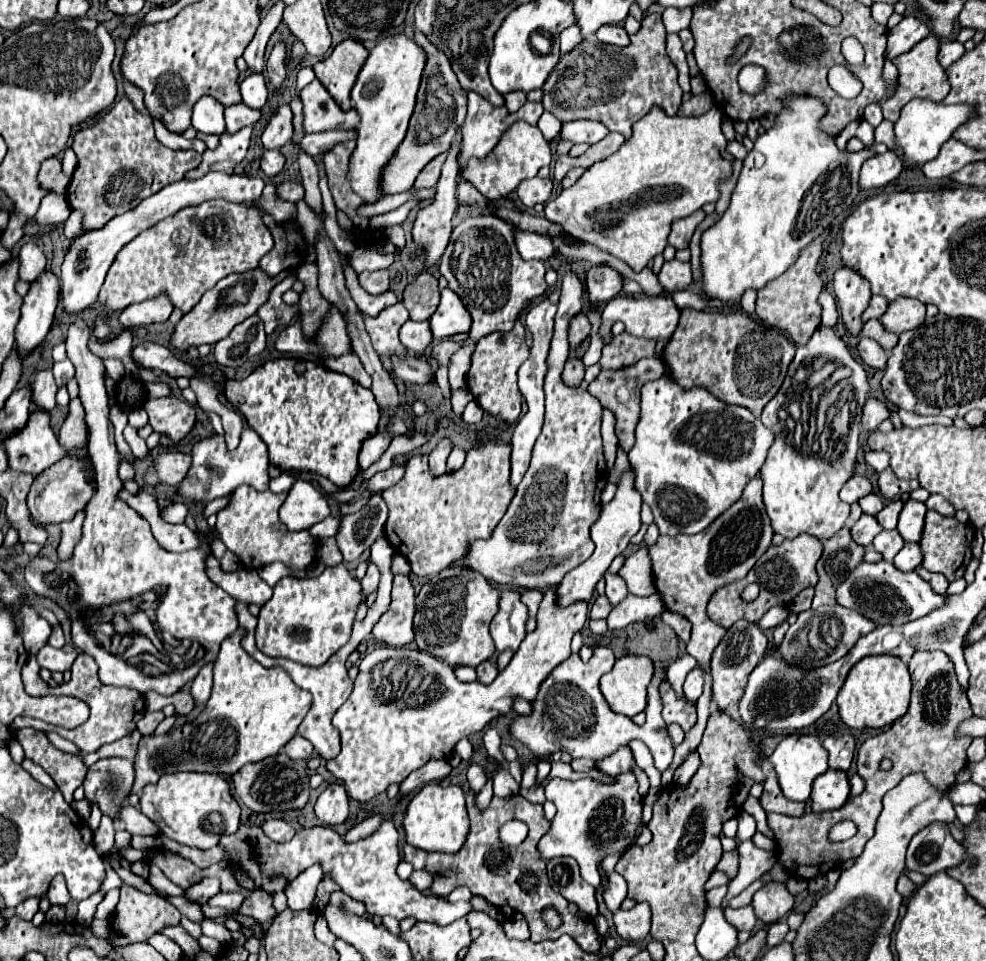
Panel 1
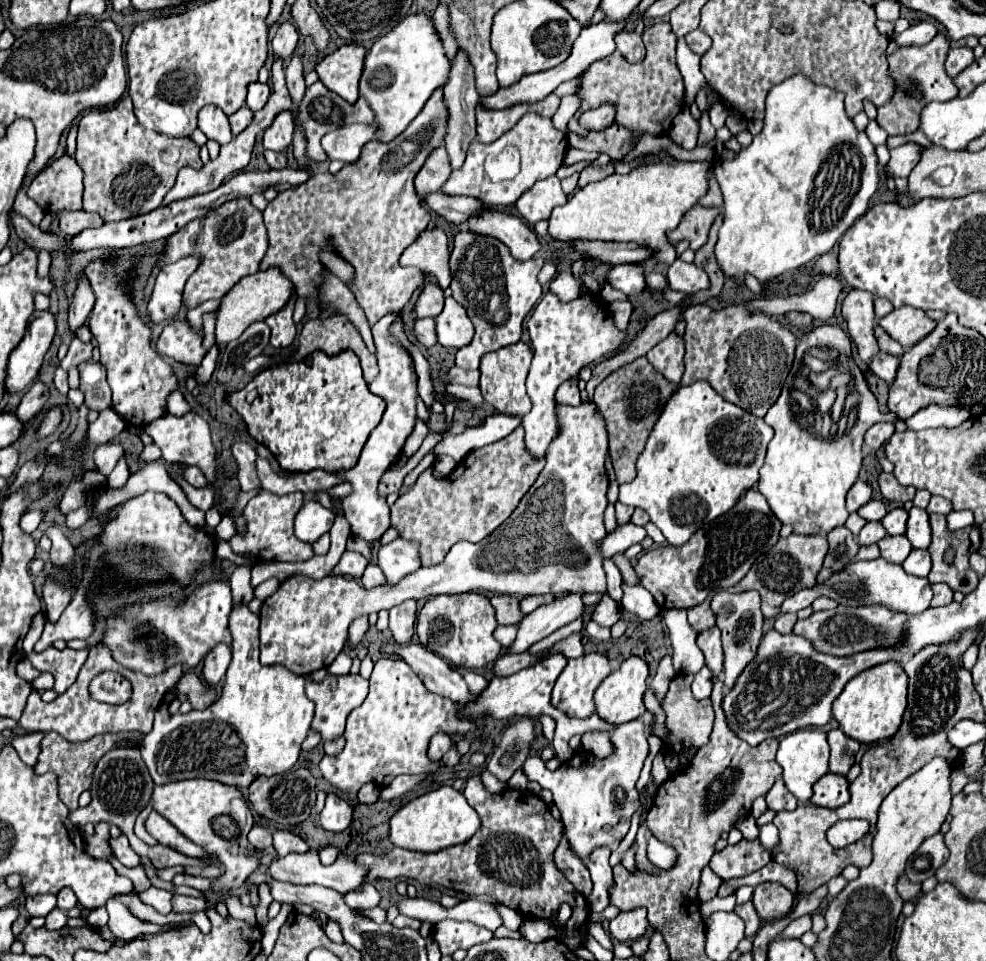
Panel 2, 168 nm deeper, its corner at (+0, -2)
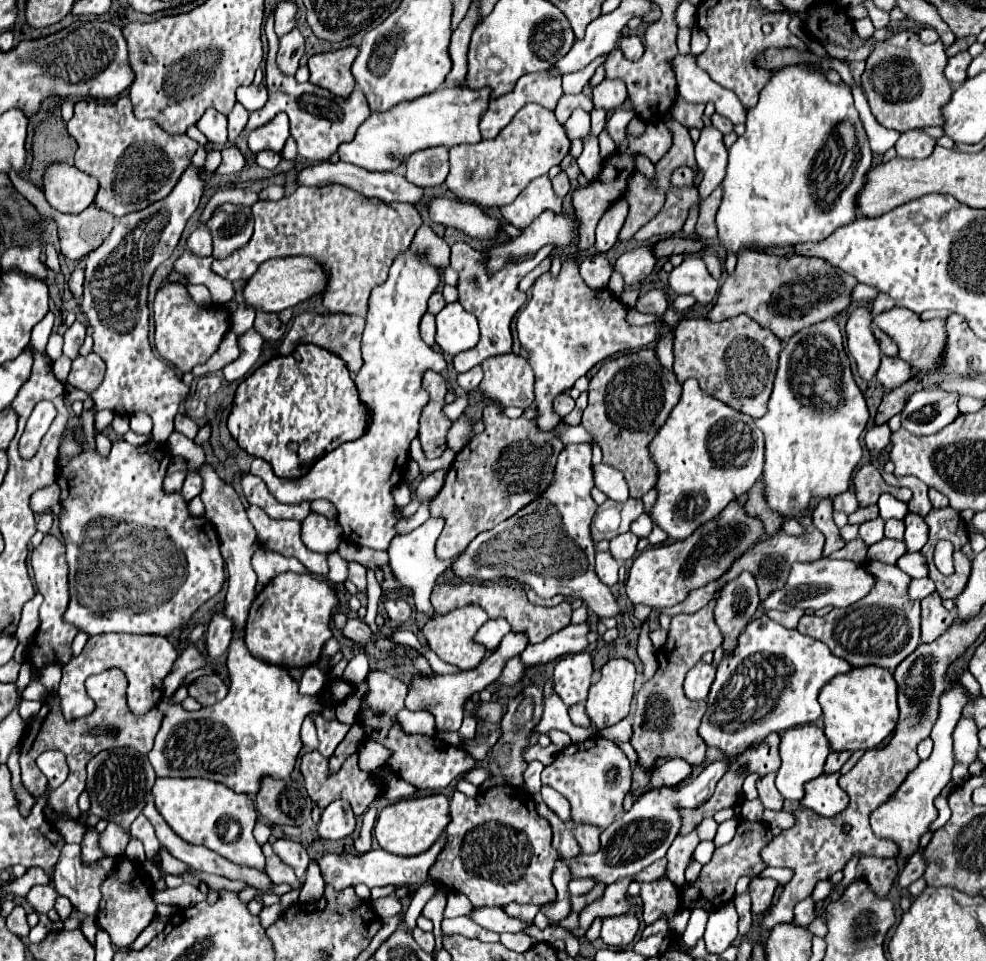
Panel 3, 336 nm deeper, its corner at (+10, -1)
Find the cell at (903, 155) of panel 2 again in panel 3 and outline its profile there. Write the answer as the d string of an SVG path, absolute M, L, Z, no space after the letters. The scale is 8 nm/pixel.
M919 129L901 133L899 141L895 143L897 157L903 157L903 159L923 159L933 151L933 147L935 147L935 139L925 135Z

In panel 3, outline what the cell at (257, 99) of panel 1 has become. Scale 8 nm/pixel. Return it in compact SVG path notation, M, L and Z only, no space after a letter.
M249 85L249 87L239 87L237 89L237 101L247 109L255 111L261 109L267 101L267 89L265 85Z

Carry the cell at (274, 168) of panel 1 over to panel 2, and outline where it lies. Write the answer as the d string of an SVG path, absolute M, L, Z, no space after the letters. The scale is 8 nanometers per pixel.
M265 150L265 158L267 158L269 166L275 168L275 170L287 168L287 158L285 158L283 152L271 152L271 150Z

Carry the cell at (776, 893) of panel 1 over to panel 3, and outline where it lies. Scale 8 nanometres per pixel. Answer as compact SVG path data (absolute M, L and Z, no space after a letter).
M753 877L749 883L749 895L751 895L751 909L753 913L761 915L771 907L773 895L777 889L777 881L775 879L761 879L761 877Z

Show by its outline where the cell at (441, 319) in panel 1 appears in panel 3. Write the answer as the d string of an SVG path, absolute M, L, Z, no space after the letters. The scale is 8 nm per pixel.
M457 301L447 303L437 313L437 335L435 341L447 355L457 355L477 345L479 327L475 315L467 313Z

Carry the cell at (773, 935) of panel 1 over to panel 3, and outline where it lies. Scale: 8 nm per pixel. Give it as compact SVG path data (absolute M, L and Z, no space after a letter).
M807 897L805 901L801 901L797 907L795 907L795 917L793 917L793 923L795 925L801 925L801 927L807 927L811 921L813 921L815 913L813 913L813 901Z

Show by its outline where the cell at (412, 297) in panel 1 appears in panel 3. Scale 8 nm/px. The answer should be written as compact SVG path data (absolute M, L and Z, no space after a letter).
M435 291L435 293L431 295L431 299L427 301L427 313L431 313L431 315L437 315L437 313L439 313L443 307L445 307L443 295L441 295L441 291Z

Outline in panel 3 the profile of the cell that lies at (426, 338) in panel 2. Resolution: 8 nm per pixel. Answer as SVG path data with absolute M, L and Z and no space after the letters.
M425 313L423 319L421 319L421 325L419 325L419 331L421 331L421 339L429 347L433 347L435 345L435 315Z

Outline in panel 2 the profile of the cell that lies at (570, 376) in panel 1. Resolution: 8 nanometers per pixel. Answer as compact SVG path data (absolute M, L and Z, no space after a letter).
M569 380L569 382L561 384L561 388L557 390L557 402L567 404L567 406L579 406L581 404L577 380Z

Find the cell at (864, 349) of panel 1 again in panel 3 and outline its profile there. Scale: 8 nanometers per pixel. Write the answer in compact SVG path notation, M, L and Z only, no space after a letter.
M881 357L881 365L875 377L889 391L905 383L909 377L913 377L913 373L911 373L911 365L905 363L901 357Z

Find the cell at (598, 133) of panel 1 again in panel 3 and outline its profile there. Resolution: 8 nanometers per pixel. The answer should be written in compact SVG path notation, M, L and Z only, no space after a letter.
M603 79L593 89L593 107L595 109L605 109L607 113L611 113L617 107L621 107L625 99L627 99L627 89L625 89L623 81Z

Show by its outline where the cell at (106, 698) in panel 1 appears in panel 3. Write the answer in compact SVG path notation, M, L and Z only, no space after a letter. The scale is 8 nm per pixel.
M103 633L103 635L93 635L89 637L83 653L75 659L71 659L67 665L63 665L63 677L59 685L59 705L63 711L63 717L67 721L75 721L79 717L91 715L91 709L95 709L95 703L91 697L85 693L85 679L101 667L119 667L125 677L129 679L129 693L127 693L127 705L129 711L135 717L143 717L151 707L157 705L157 701L163 697L163 675L171 671L173 663L177 659L175 645L169 643L165 637L159 635L133 635L133 633Z

